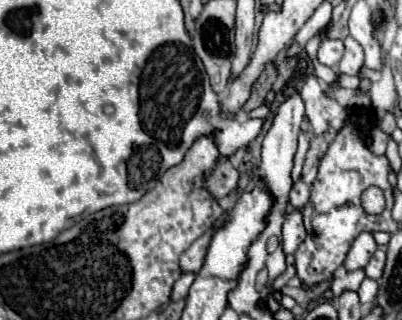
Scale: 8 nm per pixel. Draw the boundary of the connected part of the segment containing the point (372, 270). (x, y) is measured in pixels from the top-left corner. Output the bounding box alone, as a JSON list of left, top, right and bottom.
[364,248,386,280]

